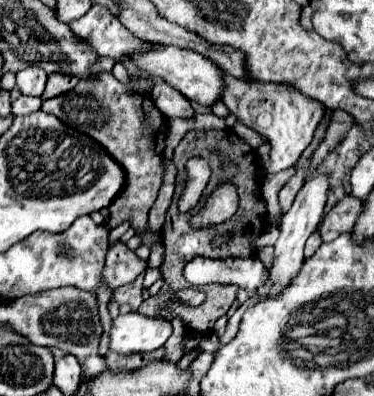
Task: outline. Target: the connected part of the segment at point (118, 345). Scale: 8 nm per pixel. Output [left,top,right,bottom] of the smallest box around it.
[109,312,171,356]

